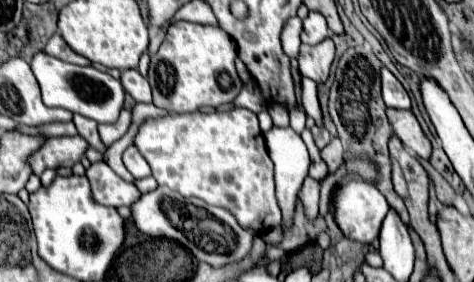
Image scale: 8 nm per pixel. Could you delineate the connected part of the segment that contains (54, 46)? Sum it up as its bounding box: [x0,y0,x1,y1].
[44,33,90,65]

